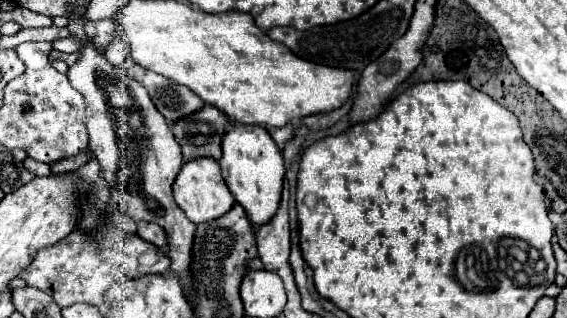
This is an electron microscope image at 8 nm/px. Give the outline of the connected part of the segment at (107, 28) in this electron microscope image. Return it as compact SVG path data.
M113 20L87 22L85 30L87 30L87 36L89 36L89 38L97 44L97 48L101 48L103 52L107 52L107 48L113 44L113 32L115 32Z

